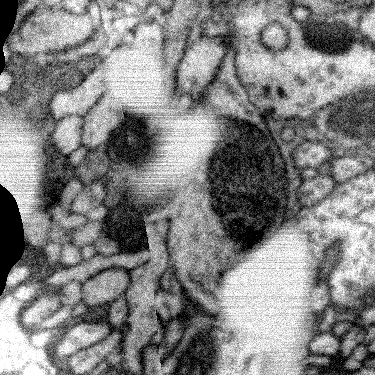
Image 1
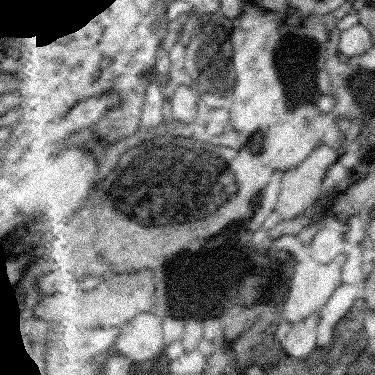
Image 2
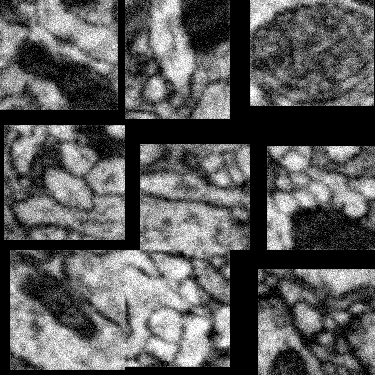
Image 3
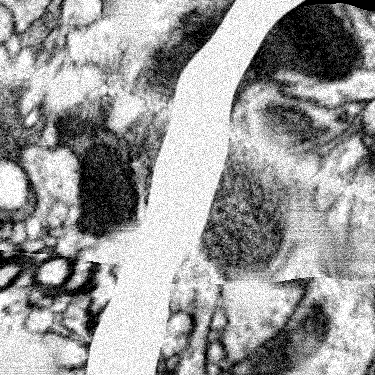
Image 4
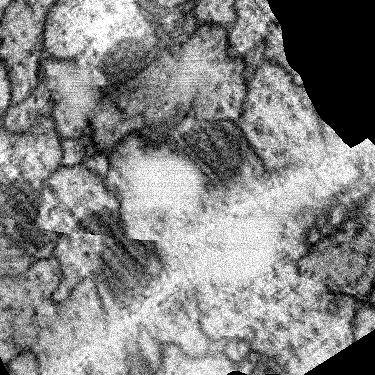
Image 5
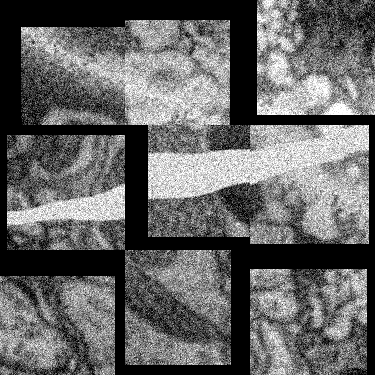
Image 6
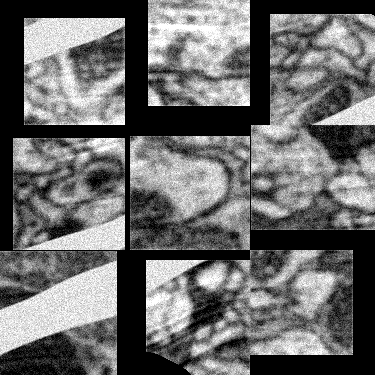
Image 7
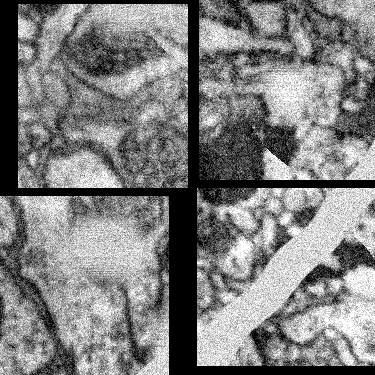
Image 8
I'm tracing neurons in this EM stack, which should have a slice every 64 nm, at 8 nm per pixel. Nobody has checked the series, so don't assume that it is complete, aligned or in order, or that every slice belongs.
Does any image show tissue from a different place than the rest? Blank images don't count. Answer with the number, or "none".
5

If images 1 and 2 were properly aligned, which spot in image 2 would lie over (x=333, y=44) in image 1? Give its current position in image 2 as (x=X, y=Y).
(x=289, y=67)

